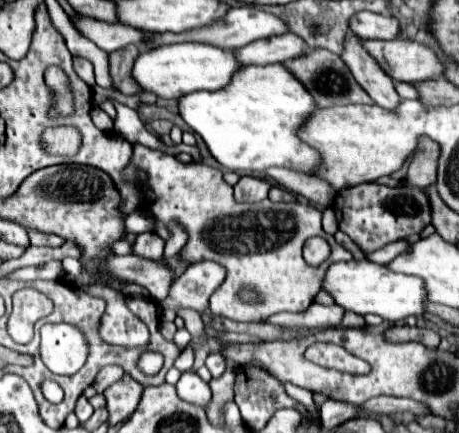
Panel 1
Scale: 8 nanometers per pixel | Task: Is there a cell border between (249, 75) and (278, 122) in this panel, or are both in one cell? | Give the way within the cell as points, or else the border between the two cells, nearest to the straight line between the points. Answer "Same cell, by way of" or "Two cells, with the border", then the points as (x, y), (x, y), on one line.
Same cell, by way of (268, 97)

